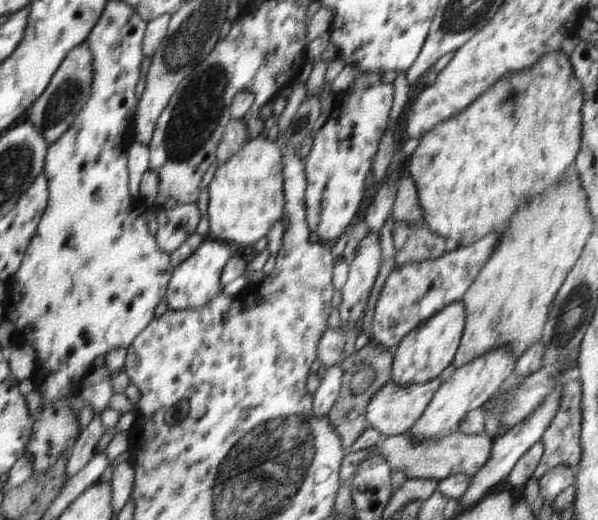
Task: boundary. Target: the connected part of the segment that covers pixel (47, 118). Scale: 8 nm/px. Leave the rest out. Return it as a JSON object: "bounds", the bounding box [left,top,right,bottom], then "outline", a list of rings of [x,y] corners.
{"bounds":[26,41,92,146],"outline":[[[84,41],[66,55],[56,73],[53,74],[48,87],[26,111],[27,121],[34,125],[40,135],[46,139],[49,146],[66,132],[68,124],[86,105],[91,91],[92,80],[92,55],[90,49],[88,49],[88,44]]]}

